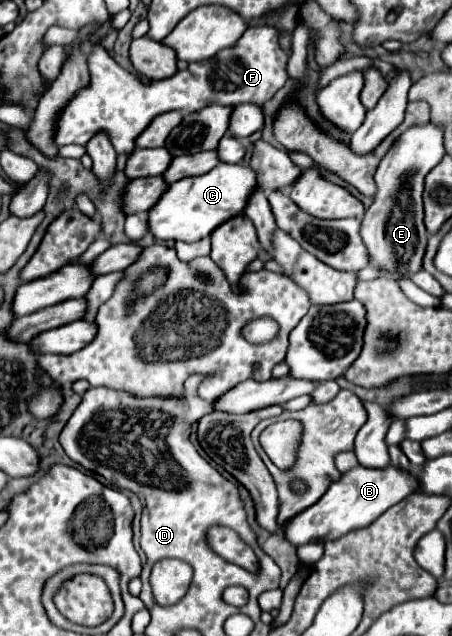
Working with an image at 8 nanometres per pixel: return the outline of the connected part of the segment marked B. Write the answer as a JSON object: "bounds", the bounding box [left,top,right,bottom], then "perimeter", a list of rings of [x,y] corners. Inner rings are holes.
{"bounds":[284,466,418,546],"perimeter":[[[358,466],[342,474],[338,482],[332,482],[332,486],[324,492],[324,496],[318,502],[314,502],[294,518],[290,518],[284,526],[284,536],[294,546],[302,546],[314,540],[318,542],[330,534],[334,534],[334,540],[342,538],[352,530],[372,524],[382,512],[386,512],[390,506],[406,498],[416,486],[418,482],[414,476],[402,474],[402,470],[394,470],[392,466],[384,470]]]}

